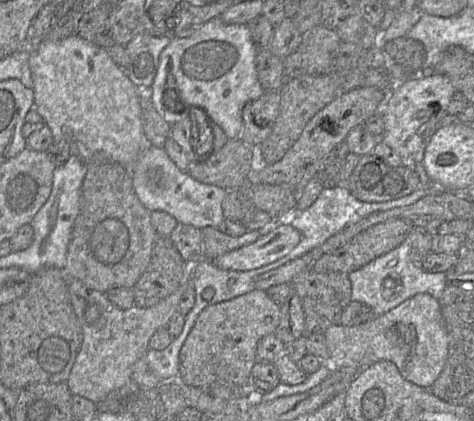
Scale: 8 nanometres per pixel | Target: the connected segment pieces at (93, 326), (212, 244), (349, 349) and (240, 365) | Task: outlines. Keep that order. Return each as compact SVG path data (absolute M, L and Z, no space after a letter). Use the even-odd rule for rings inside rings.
M66 277L72 308L81 324L83 342L66 381L72 395L82 396L94 403L102 401L111 391L131 382L134 363L145 357L153 333L167 323L178 310L180 298L187 288L184 281L176 291L151 307L133 305L120 308L105 293L94 290L79 279Z
M272 220L259 230L248 230L241 236L230 236L221 232L217 227L205 227L202 232L204 257L213 261L227 252L255 242L260 236L268 234L280 220Z
M427 293L416 294L388 312L355 326L333 324L325 330L324 336L332 368L368 367L377 361L388 360L397 366L404 379L426 389L430 389L439 377L448 357L448 332L440 304Z
M256 288L231 300L207 306L198 315L180 350L179 383L198 388L208 388L214 383L245 387L258 361L258 341L275 333L280 318L281 307L267 296L266 291Z

